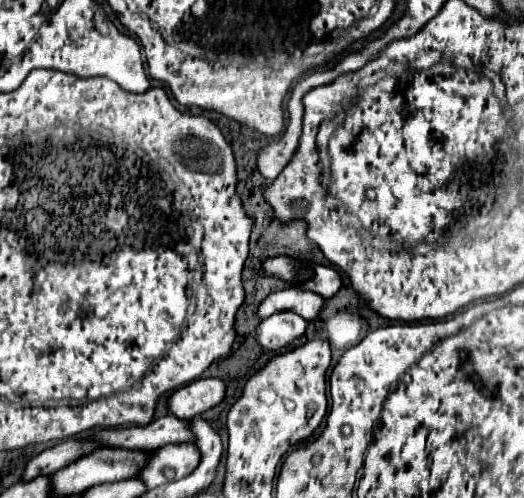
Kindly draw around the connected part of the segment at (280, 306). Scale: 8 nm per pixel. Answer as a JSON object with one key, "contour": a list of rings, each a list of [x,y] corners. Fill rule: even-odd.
{"contour":[[[286,288],[280,292],[270,294],[258,308],[260,318],[268,318],[278,312],[296,312],[304,320],[316,320],[324,310],[326,298],[316,292],[300,290],[300,288]]]}

